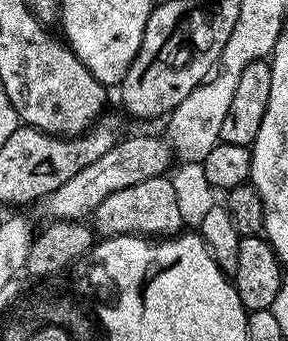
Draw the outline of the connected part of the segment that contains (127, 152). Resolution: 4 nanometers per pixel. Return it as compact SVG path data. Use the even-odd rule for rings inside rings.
M136 134L133 138L121 137L119 142L106 152L94 164L82 168L78 176L70 176L62 188L58 188L46 199L51 217L56 220L84 220L91 215L98 204L110 196L110 192L118 192L118 188L128 188L130 184L140 184L142 180L158 178L169 173L168 165L174 159L174 151L163 137L155 138L152 134Z

